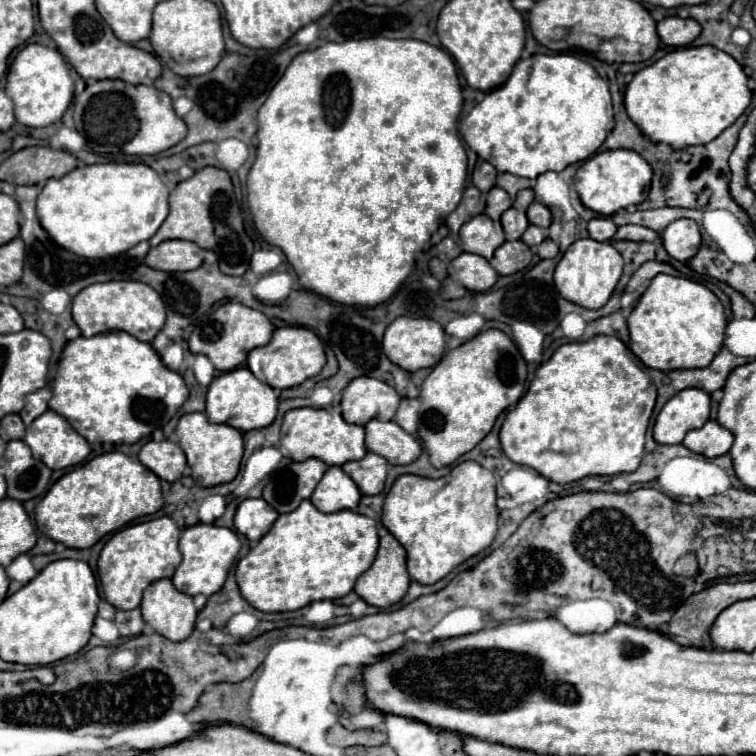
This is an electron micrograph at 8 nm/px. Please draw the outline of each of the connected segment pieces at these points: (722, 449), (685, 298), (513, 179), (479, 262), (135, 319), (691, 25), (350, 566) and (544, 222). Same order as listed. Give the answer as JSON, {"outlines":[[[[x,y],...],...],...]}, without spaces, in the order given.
{"outlines":[[[[709,420],[705,426],[687,432],[687,436],[683,440],[683,446],[687,446],[689,450],[693,450],[697,454],[707,456],[707,458],[727,454],[731,444],[733,444],[733,434],[715,420]]],[[[657,274],[627,318],[629,348],[655,370],[703,368],[723,348],[725,314],[721,300],[703,284],[688,278]]],[[[499,174],[497,176],[497,186],[507,190],[507,194],[511,198],[515,198],[515,194],[523,188],[533,188],[533,180],[529,178],[521,178],[521,176],[515,176],[515,174]]],[[[463,252],[451,262],[451,272],[457,278],[457,282],[461,282],[471,292],[485,292],[499,278],[499,274],[483,256],[467,252]]],[[[112,280],[95,283],[73,298],[73,320],[83,336],[95,336],[109,330],[123,330],[141,342],[151,342],[165,324],[165,304],[147,284],[136,280]]],[[[671,16],[657,24],[657,34],[667,46],[687,46],[701,34],[701,26],[693,18]]],[[[303,500],[301,506],[289,514],[281,514],[271,530],[259,540],[259,544],[239,560],[239,566],[235,570],[239,590],[243,598],[261,612],[287,612],[287,610],[299,610],[315,600],[337,600],[347,596],[355,580],[373,564],[377,554],[377,528],[375,520],[351,512],[351,510],[339,510],[333,514],[319,512],[309,500]]],[[[533,202],[529,208],[527,208],[527,218],[531,224],[535,226],[549,226],[553,222],[553,214],[547,206],[539,204],[539,202]]]]}

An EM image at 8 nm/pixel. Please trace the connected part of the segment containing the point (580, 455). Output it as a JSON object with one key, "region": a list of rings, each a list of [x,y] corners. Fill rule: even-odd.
{"region":[[[605,334],[557,348],[555,354],[537,368],[527,394],[507,414],[501,426],[499,438],[507,458],[515,464],[535,468],[541,476],[557,484],[575,482],[591,474],[613,476],[633,472],[643,458],[645,432],[657,392],[647,374],[627,354],[627,346],[617,336]]]}

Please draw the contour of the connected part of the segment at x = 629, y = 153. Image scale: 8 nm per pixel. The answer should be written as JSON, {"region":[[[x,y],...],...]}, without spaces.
{"region":[[[633,150],[599,152],[589,160],[585,160],[575,174],[575,188],[579,192],[581,202],[601,216],[611,216],[621,208],[641,204],[649,192],[649,184],[651,184],[651,166]]]}

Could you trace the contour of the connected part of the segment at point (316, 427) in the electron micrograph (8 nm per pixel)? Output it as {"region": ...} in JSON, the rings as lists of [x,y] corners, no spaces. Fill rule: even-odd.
{"region":[[[295,408],[283,418],[279,449],[284,457],[295,462],[319,458],[327,466],[343,466],[345,462],[359,460],[367,454],[365,428],[345,422],[339,408]]]}

